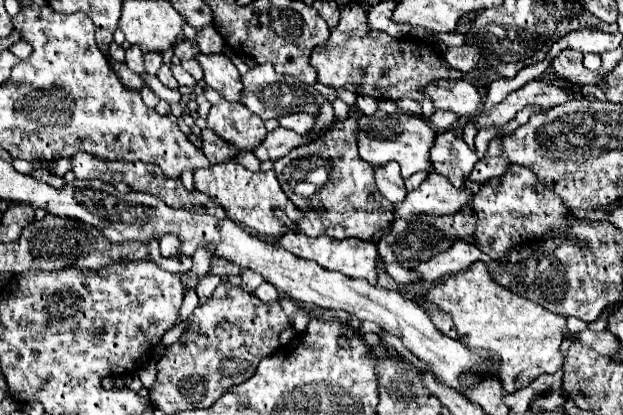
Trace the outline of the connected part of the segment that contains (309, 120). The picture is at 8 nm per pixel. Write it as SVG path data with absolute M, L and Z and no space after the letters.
M307 113L286 114L282 118L278 118L282 128L290 128L296 130L298 134L306 134L308 130L314 128L316 116Z

